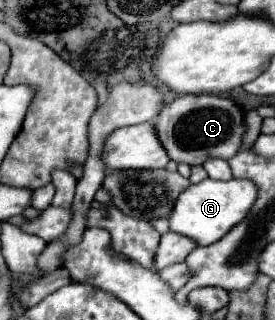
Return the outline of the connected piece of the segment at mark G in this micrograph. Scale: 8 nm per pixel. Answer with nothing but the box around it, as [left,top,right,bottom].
[169,178,257,246]

